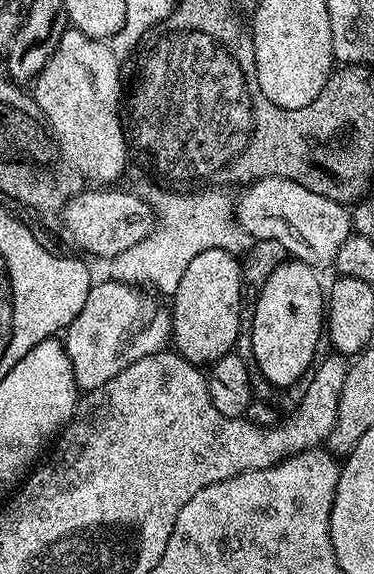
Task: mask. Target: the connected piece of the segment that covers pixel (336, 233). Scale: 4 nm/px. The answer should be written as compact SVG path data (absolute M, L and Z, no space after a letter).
M269 175L251 182L248 188L235 204L235 214L242 222L242 226L256 241L276 241L282 248L286 249L289 256L306 265L313 265L316 269L322 266L331 266L337 251L343 243L352 235L353 218L351 212L343 202L328 199L326 196L318 195L308 188L302 187L294 180L284 179L280 176Z

